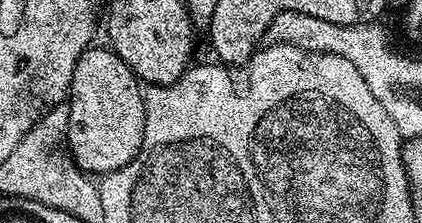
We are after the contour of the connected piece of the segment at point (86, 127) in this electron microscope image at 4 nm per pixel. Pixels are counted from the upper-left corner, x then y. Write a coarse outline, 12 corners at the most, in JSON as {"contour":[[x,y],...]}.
{"contour":[[96,44],[74,68],[66,146],[103,176],[138,156],[142,86]]}

